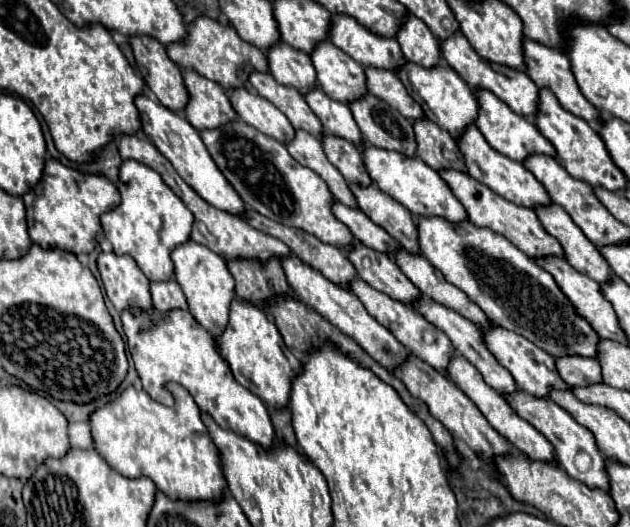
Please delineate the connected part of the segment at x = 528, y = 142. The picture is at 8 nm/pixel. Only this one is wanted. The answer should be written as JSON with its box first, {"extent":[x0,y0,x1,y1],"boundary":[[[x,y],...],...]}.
{"extent":[477,89,557,163],"boundary":[[[485,89],[477,91],[477,99],[479,99],[477,129],[483,133],[483,137],[489,141],[489,145],[493,149],[497,149],[499,153],[503,153],[509,159],[515,159],[519,163],[525,161],[529,155],[551,155],[551,157],[557,157],[557,151],[551,145],[551,141],[541,135],[541,131],[537,129],[537,125],[531,119],[513,113],[503,101],[499,101],[493,93],[489,93]]]}

